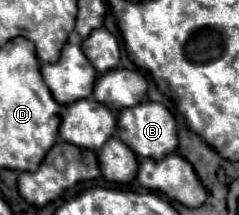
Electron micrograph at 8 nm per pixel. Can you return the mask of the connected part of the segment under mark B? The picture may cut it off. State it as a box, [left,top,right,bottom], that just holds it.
[118,102,178,158]

